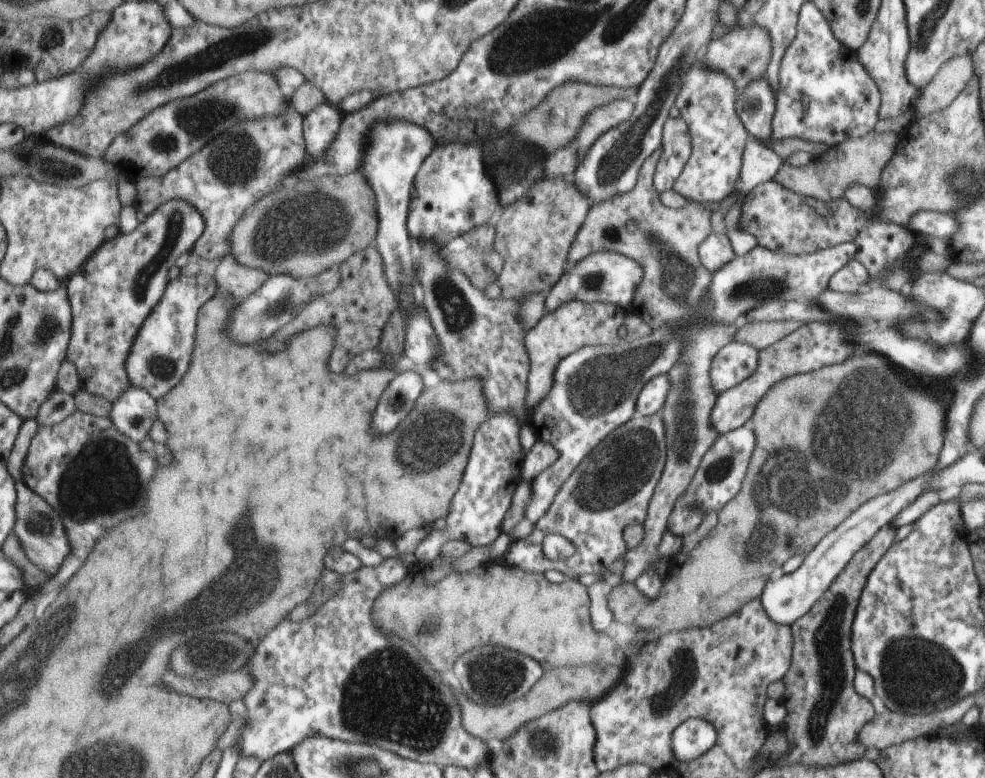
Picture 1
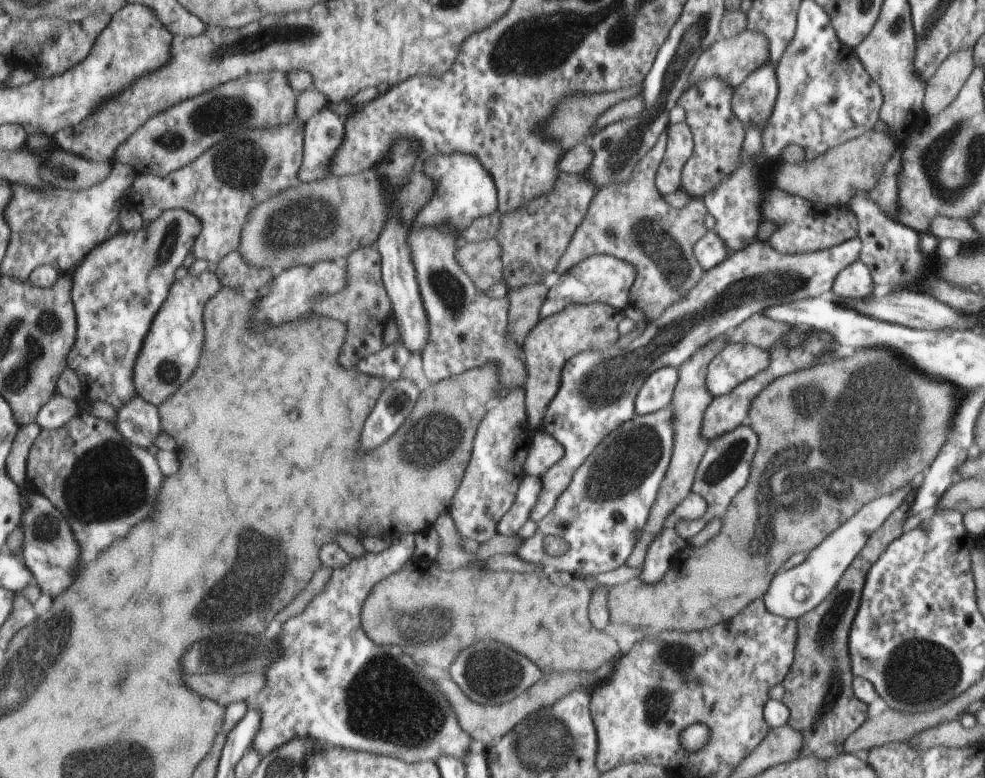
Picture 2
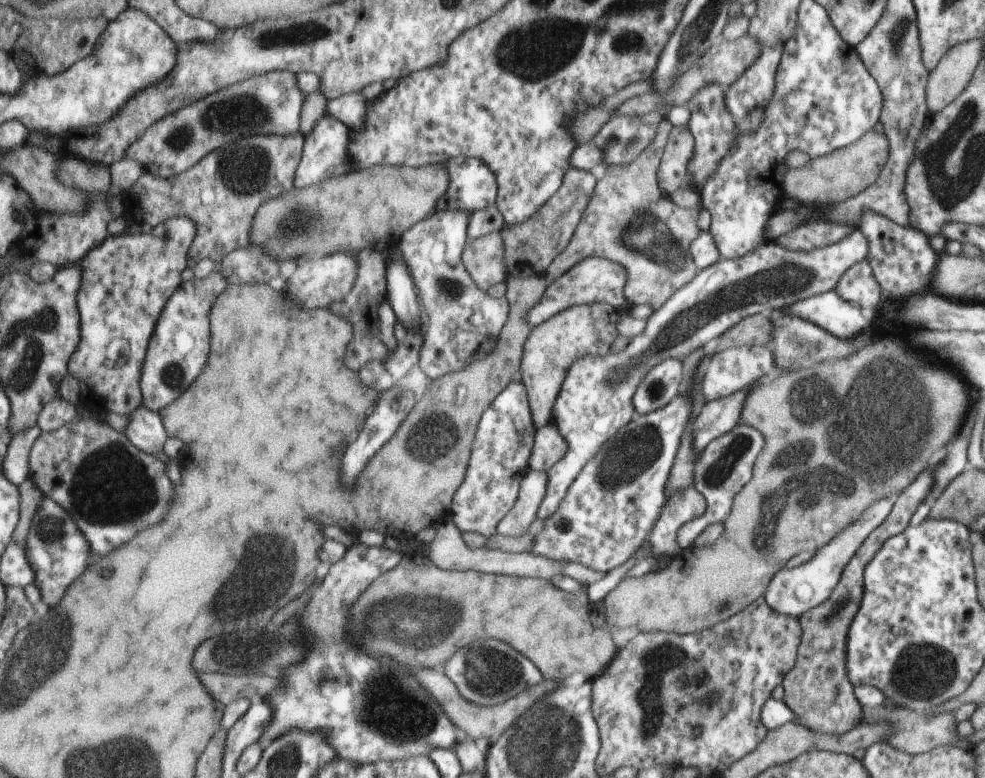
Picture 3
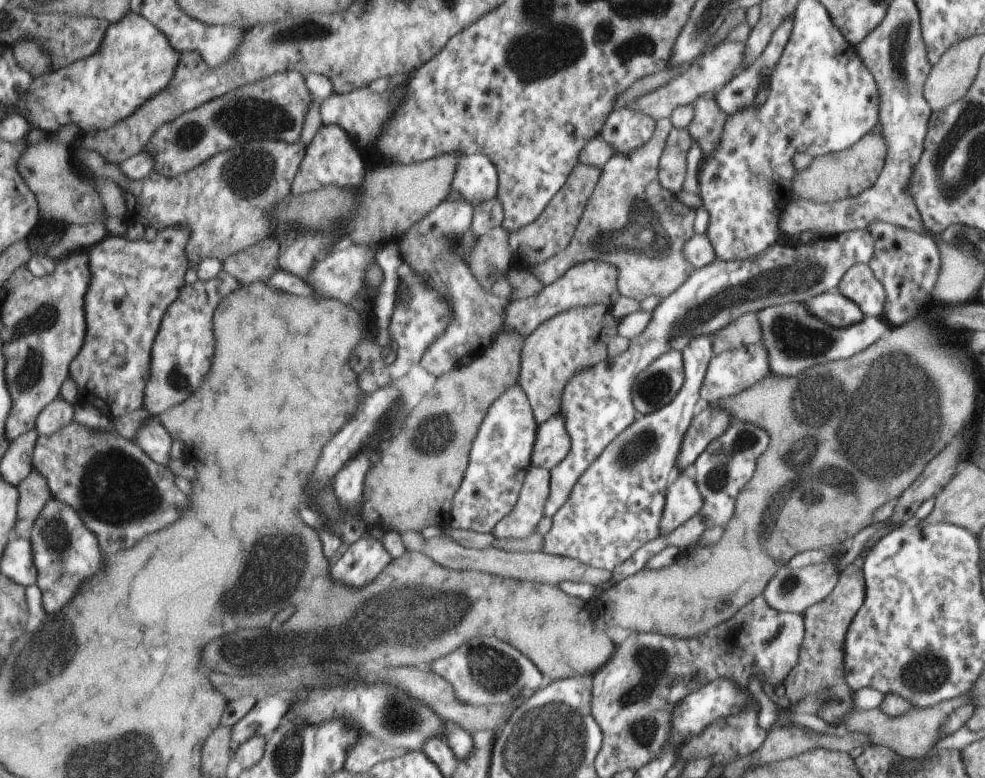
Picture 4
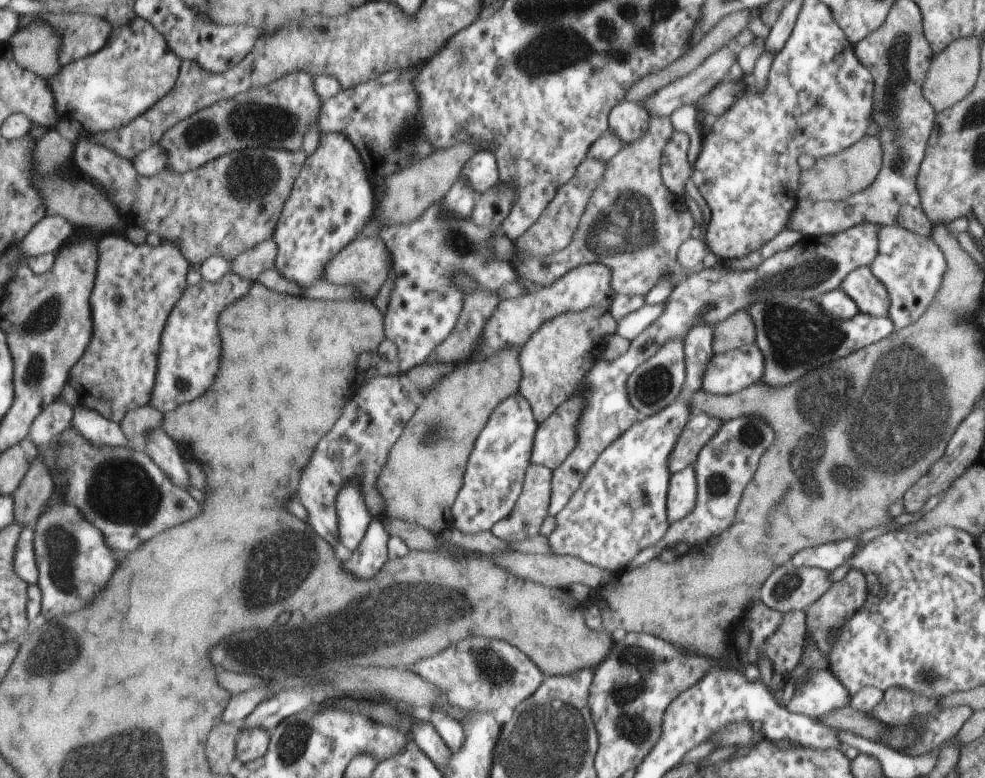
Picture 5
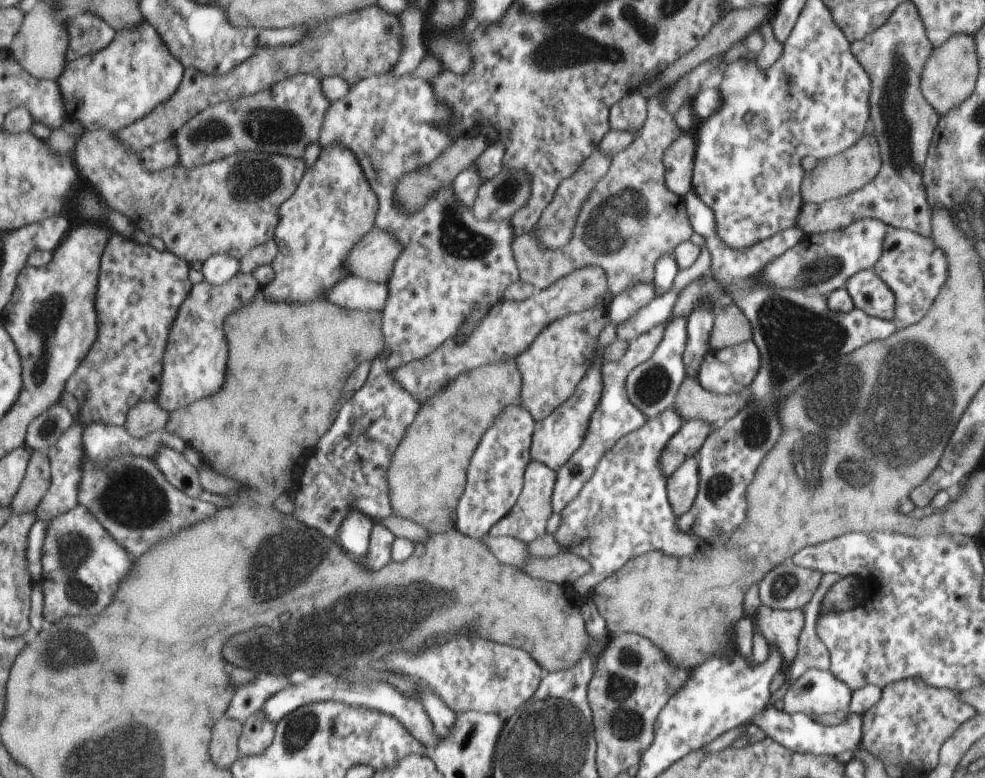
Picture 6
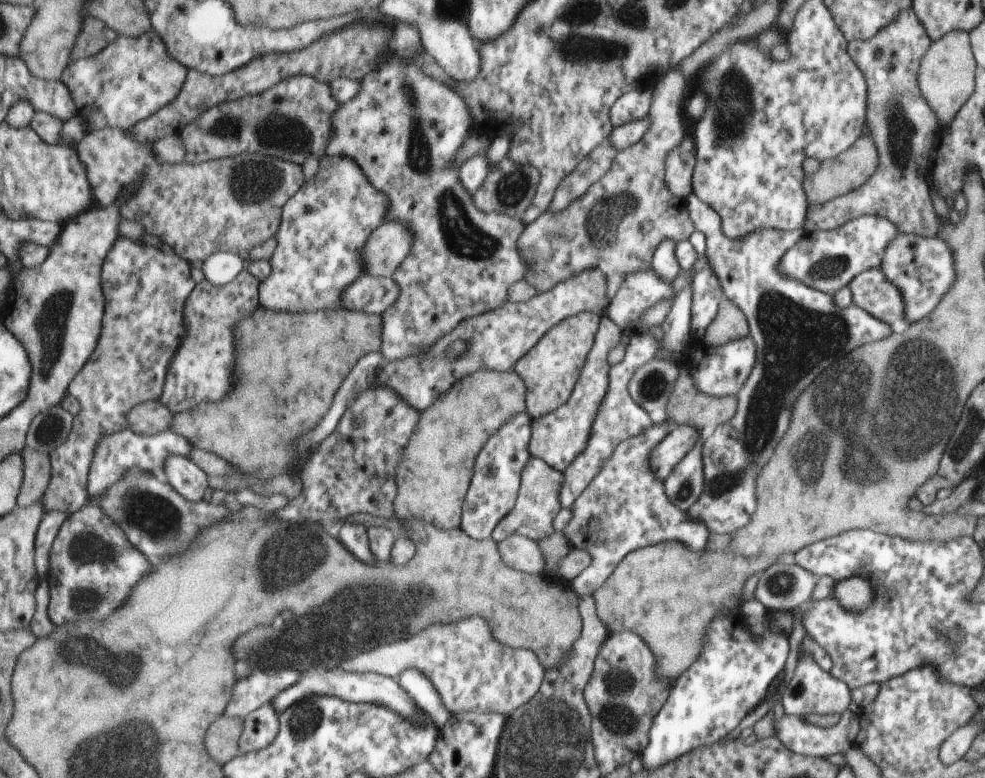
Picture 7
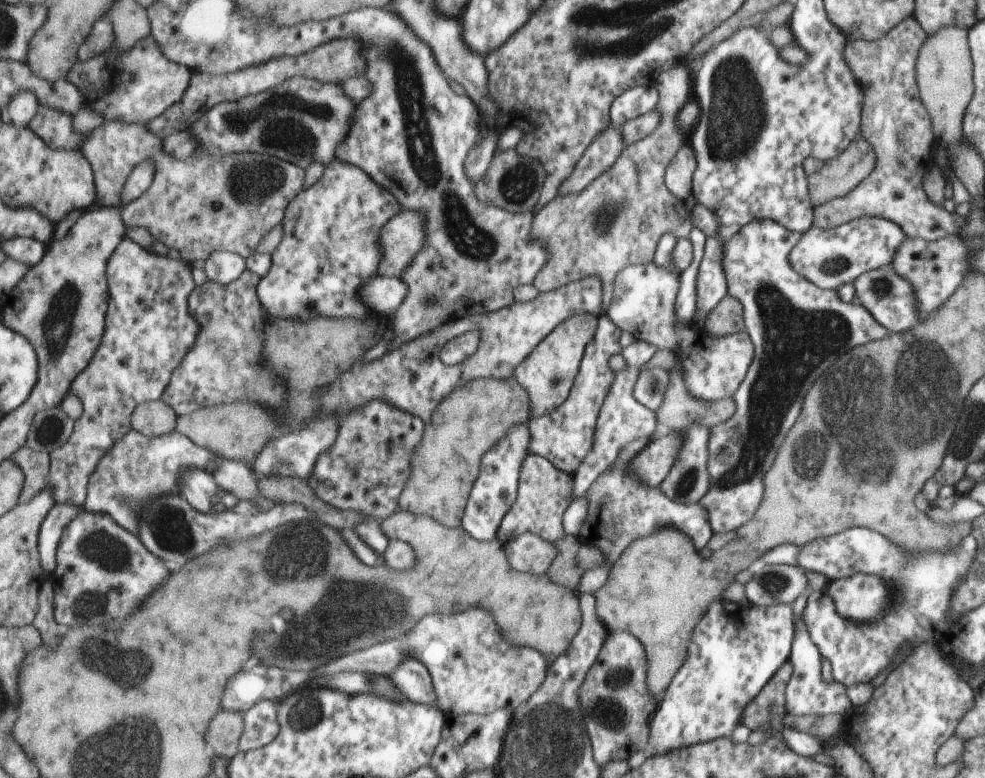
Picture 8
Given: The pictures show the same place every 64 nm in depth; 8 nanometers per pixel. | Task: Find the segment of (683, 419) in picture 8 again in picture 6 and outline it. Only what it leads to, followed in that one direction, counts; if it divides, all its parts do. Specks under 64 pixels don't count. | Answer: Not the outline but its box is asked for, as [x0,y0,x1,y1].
[673,376,749,429]

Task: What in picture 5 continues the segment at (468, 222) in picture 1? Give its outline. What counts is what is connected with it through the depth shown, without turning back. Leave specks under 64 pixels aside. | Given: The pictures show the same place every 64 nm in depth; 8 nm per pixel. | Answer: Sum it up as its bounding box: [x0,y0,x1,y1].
[459,150,498,195]

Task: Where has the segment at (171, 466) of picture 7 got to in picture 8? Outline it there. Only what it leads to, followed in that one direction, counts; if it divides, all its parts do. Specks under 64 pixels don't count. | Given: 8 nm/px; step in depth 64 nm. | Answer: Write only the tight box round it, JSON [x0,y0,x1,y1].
[180,469,239,514]

